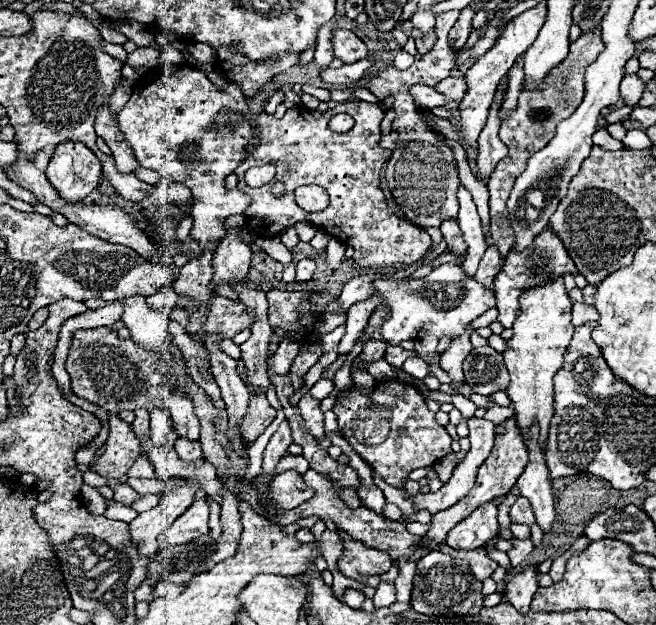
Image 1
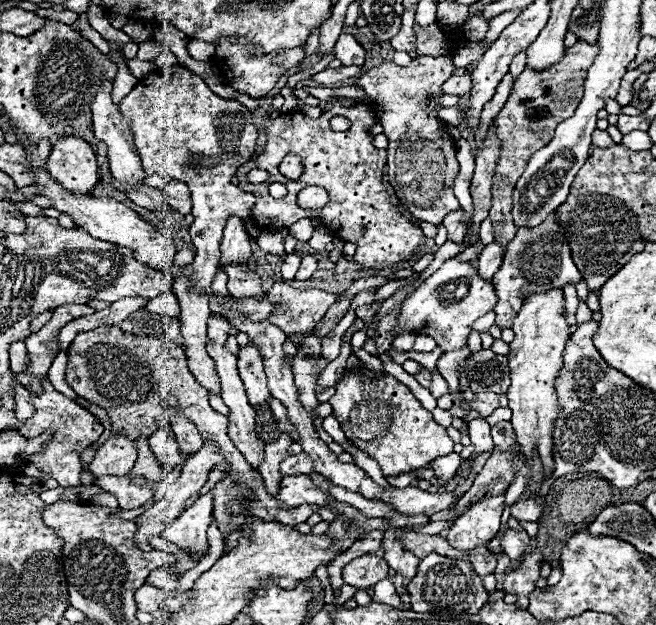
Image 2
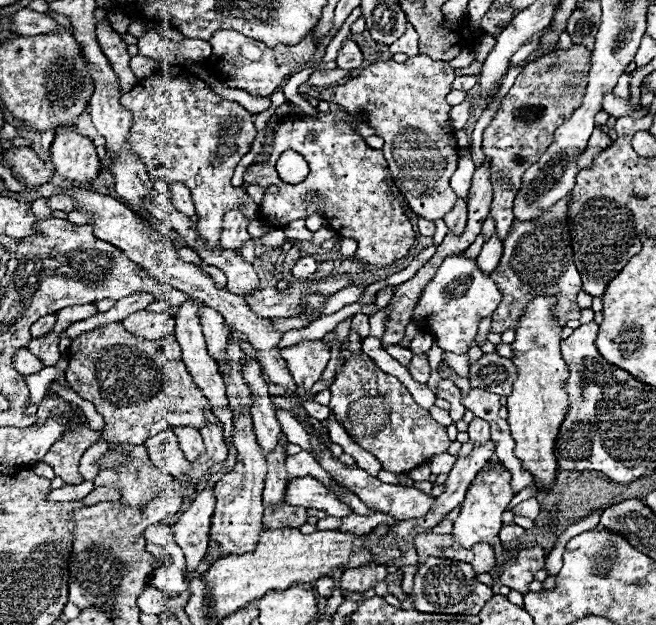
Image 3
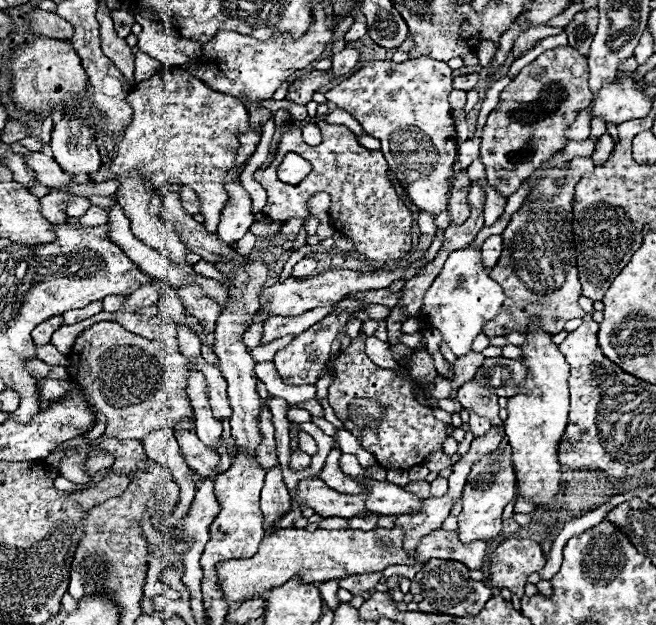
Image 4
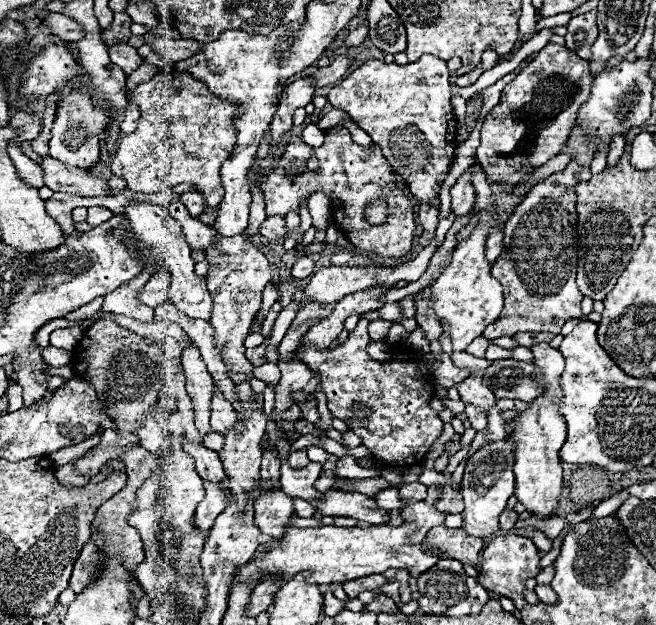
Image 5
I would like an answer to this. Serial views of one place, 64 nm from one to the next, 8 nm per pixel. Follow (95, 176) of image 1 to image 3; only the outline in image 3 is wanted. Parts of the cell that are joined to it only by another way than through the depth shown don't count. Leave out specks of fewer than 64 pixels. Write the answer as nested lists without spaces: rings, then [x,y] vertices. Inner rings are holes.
[[[58,128],[50,146],[52,164],[58,176],[72,182],[92,182],[100,172],[100,158],[88,136],[76,132],[76,128]]]

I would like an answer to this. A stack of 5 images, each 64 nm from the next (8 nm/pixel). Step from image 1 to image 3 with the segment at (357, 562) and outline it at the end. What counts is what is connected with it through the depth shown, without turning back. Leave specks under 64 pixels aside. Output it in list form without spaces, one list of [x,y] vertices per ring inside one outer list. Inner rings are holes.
[[[364,566],[364,568],[350,568],[340,578],[340,588],[348,592],[364,594],[366,590],[374,588],[378,582],[386,578],[386,566]]]

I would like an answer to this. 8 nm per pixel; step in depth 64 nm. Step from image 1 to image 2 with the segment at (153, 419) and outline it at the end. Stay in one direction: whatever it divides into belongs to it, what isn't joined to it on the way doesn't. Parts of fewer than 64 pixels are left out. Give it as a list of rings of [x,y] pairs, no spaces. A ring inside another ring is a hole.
[[[169,422],[158,424],[158,430],[154,436],[148,438],[148,444],[150,444],[150,450],[152,450],[152,454],[160,466],[178,468],[184,464],[184,460],[180,456],[180,448],[176,444],[176,438],[172,436],[172,428]]]

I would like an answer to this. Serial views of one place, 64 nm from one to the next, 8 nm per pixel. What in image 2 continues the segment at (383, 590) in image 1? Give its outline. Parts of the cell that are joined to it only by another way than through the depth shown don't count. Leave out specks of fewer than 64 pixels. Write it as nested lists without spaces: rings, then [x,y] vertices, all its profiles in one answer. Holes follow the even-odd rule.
[[[388,578],[380,580],[380,582],[374,586],[374,596],[372,596],[372,598],[374,598],[376,602],[386,602],[386,604],[396,606],[396,608],[402,606],[402,600],[400,600],[400,596],[396,594],[396,588],[394,588],[394,584],[392,584]]]

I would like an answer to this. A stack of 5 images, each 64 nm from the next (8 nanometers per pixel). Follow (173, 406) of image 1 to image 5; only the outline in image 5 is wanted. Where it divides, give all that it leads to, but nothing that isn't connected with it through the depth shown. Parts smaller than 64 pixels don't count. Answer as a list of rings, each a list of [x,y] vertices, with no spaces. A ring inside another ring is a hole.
[[[184,442],[184,450],[194,456],[194,468],[198,472],[198,476],[204,482],[214,482],[220,484],[220,480],[226,478],[222,462],[218,458],[218,454],[214,450],[208,450],[204,446],[196,446],[192,442]]]

